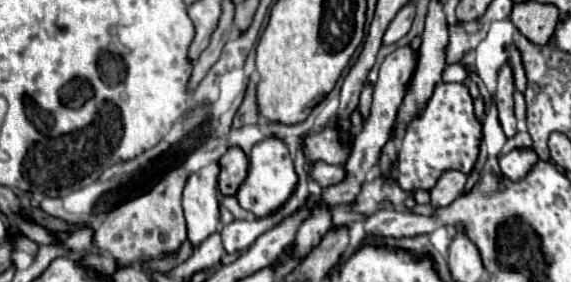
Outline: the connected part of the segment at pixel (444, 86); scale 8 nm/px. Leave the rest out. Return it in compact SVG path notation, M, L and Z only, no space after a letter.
M439 82L425 108L407 124L401 140L401 188L405 192L431 190L443 172L459 170L471 174L477 164L481 124L473 112L473 98L463 82Z

